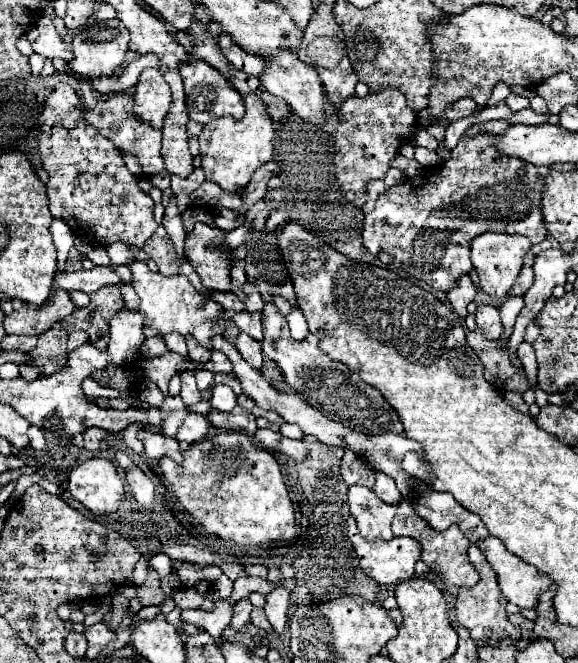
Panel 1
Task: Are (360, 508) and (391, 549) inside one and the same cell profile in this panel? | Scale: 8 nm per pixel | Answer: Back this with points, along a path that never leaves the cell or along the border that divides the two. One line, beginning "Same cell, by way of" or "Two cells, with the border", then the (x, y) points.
Two cells, with the border (350, 515), (353, 515), (353, 518), (355, 518), (361, 536), (363, 536), (365, 540), (392, 540), (394, 537)

